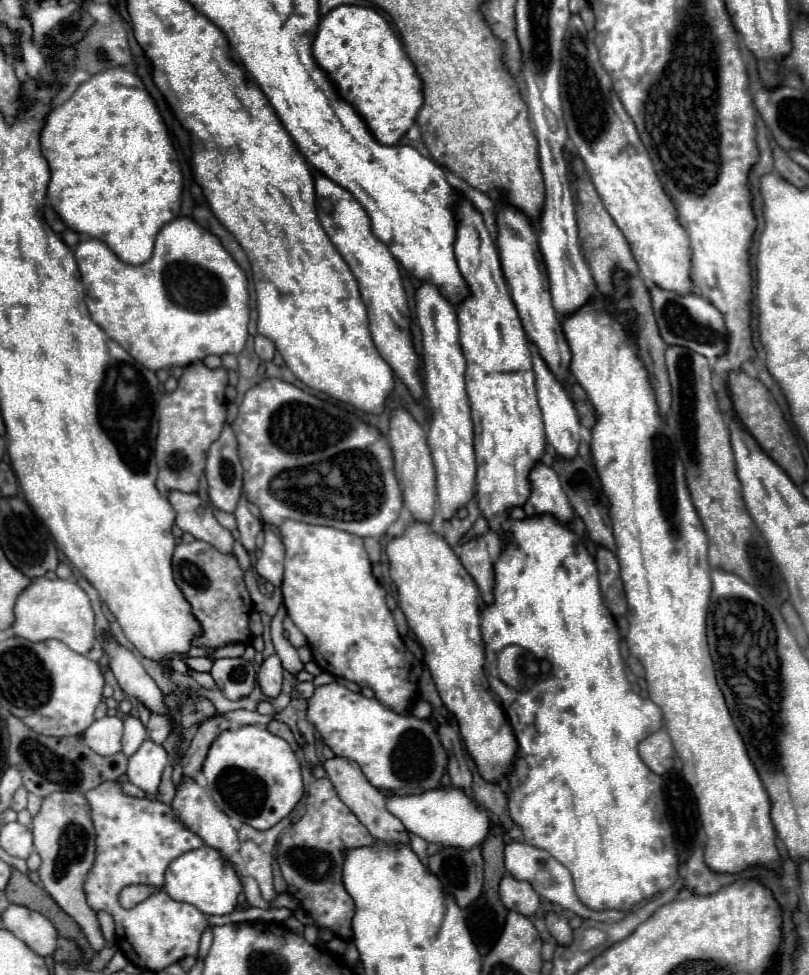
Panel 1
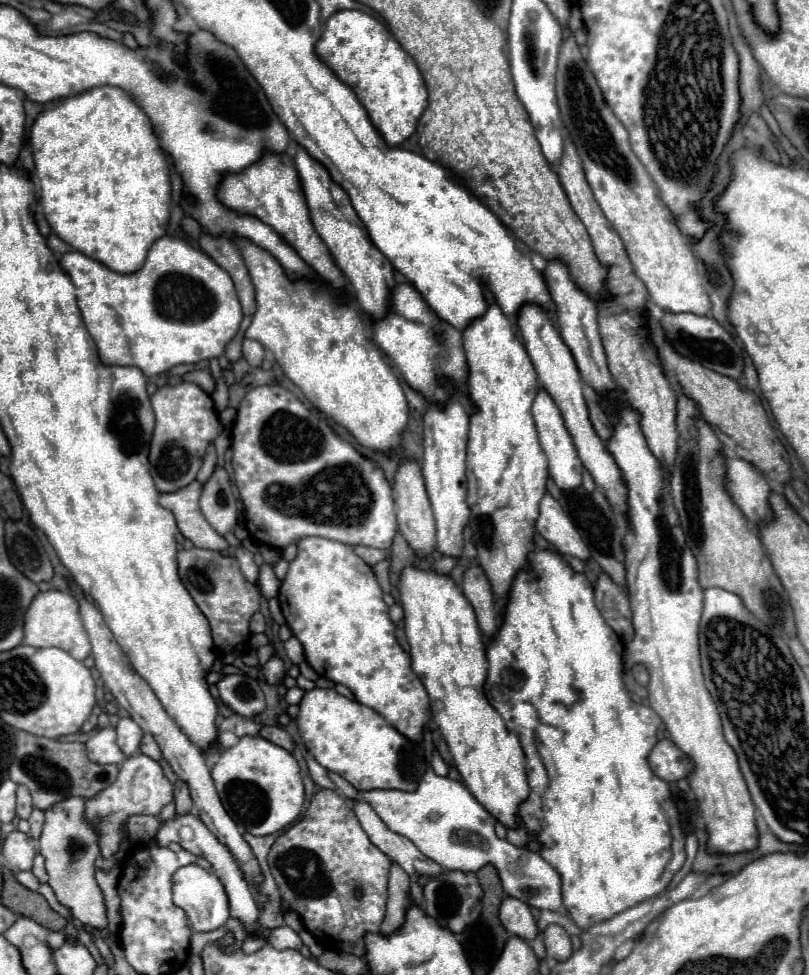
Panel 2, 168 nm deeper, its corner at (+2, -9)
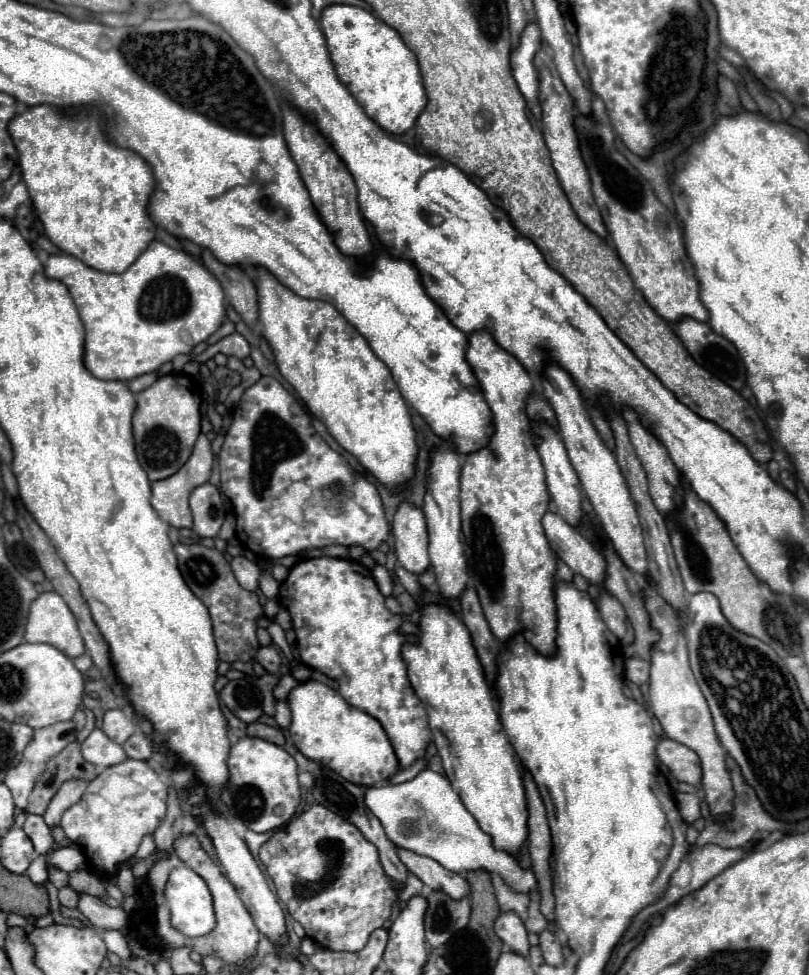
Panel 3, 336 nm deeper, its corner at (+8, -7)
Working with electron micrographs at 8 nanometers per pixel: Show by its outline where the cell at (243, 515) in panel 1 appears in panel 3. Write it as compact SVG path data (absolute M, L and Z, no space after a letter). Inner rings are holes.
M234 557L232 559L232 571L238 579L238 583L248 589L248 591L256 591L258 589L258 577L260 577L260 569L256 563L248 561L246 557Z

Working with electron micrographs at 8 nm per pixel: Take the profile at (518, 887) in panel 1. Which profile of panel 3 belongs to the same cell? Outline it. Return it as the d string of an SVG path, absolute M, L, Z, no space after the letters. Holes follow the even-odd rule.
M504 911L498 915L494 923L496 935L504 941L504 945L516 953L522 953L524 957L528 955L528 933L524 927L524 921L514 913L514 911Z

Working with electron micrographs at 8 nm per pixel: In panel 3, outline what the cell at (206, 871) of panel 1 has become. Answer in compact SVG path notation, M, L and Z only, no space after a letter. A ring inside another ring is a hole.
M178 867L170 873L168 877L168 883L166 883L166 891L164 891L164 897L170 905L170 913L172 913L172 925L188 935L188 937L200 937L200 935L206 935L214 929L216 925L216 917L214 917L214 905L212 905L212 893L206 885L206 881L196 875L190 867Z

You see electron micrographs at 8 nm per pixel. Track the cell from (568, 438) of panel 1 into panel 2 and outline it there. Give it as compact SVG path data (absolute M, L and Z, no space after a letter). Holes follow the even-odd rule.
M540 389L534 403L532 403L532 415L534 415L534 423L536 423L536 431L538 431L538 439L540 439L540 445L548 457L548 463L550 463L550 477L552 481L564 491L574 491L582 485L582 463L578 459L578 453L576 453L576 447L572 443L572 437L568 435L566 427L564 427L564 421L562 421L562 415L560 415L560 409L556 407L556 403L552 401L552 397Z

